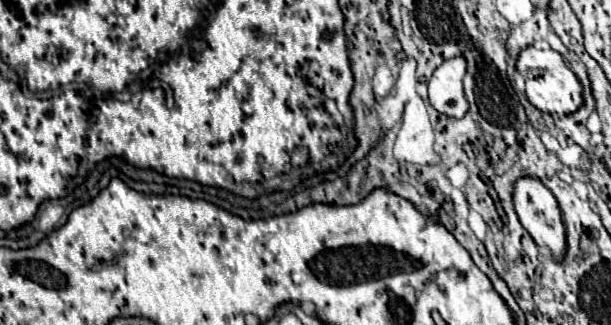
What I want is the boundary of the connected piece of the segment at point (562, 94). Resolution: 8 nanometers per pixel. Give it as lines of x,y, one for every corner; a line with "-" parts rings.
533,45
521,49
517,57
517,71
525,75
527,83
527,99
531,105
535,105
539,111
549,113
549,115
567,115
577,111
583,105
583,89
579,79
569,71
563,63
561,53
553,49
537,49

